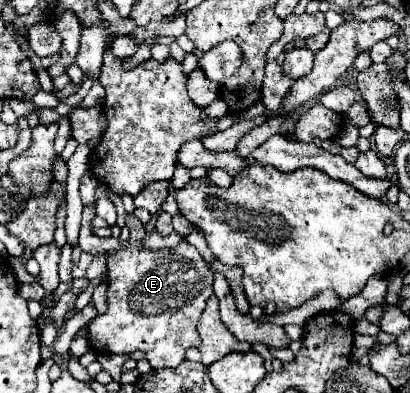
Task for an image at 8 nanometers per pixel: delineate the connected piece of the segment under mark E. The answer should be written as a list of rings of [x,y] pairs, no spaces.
[[[127,215],[126,226],[130,231],[129,245],[115,251],[107,261],[107,313],[95,317],[89,331],[89,345],[95,353],[133,353],[143,351],[145,359],[153,369],[175,369],[181,361],[185,361],[187,349],[197,349],[201,339],[197,333],[197,321],[203,313],[207,299],[213,295],[213,271],[207,267],[201,253],[187,241],[179,243],[179,247],[167,251],[146,249],[143,241],[147,235],[144,224],[135,216]]]

